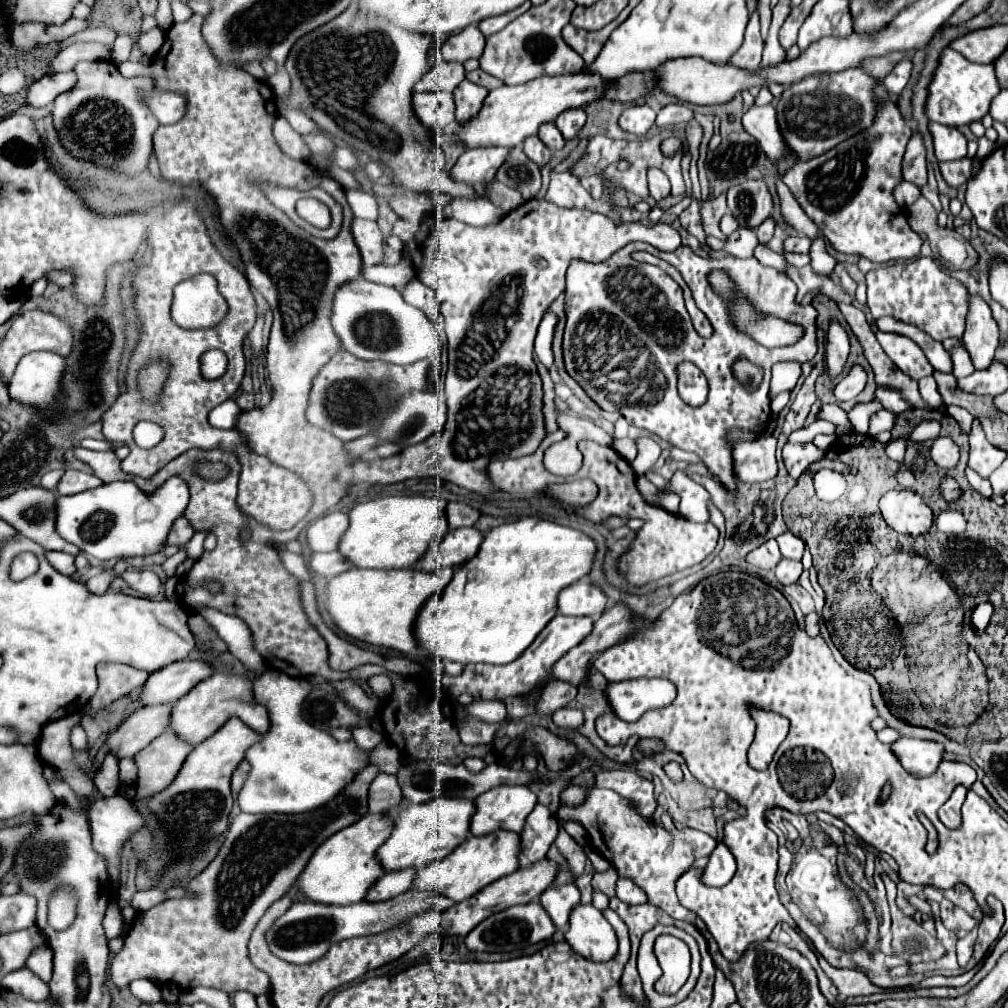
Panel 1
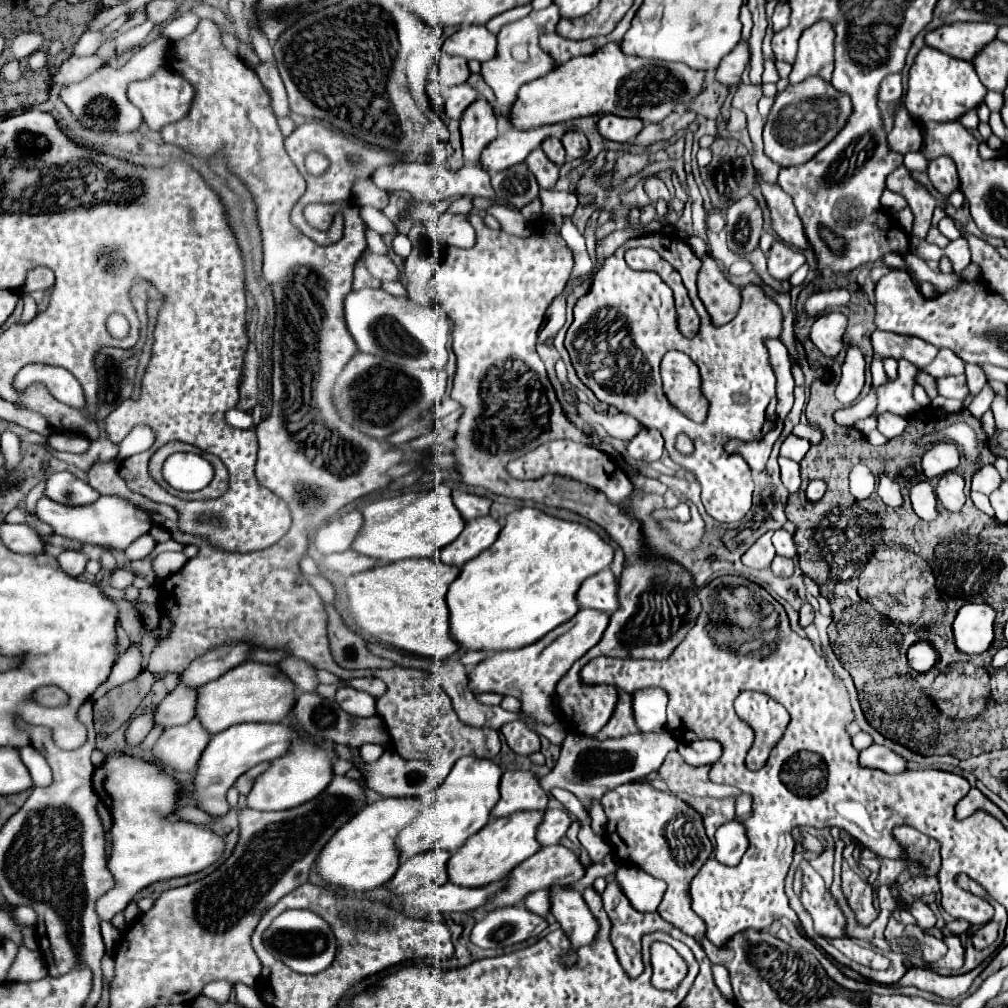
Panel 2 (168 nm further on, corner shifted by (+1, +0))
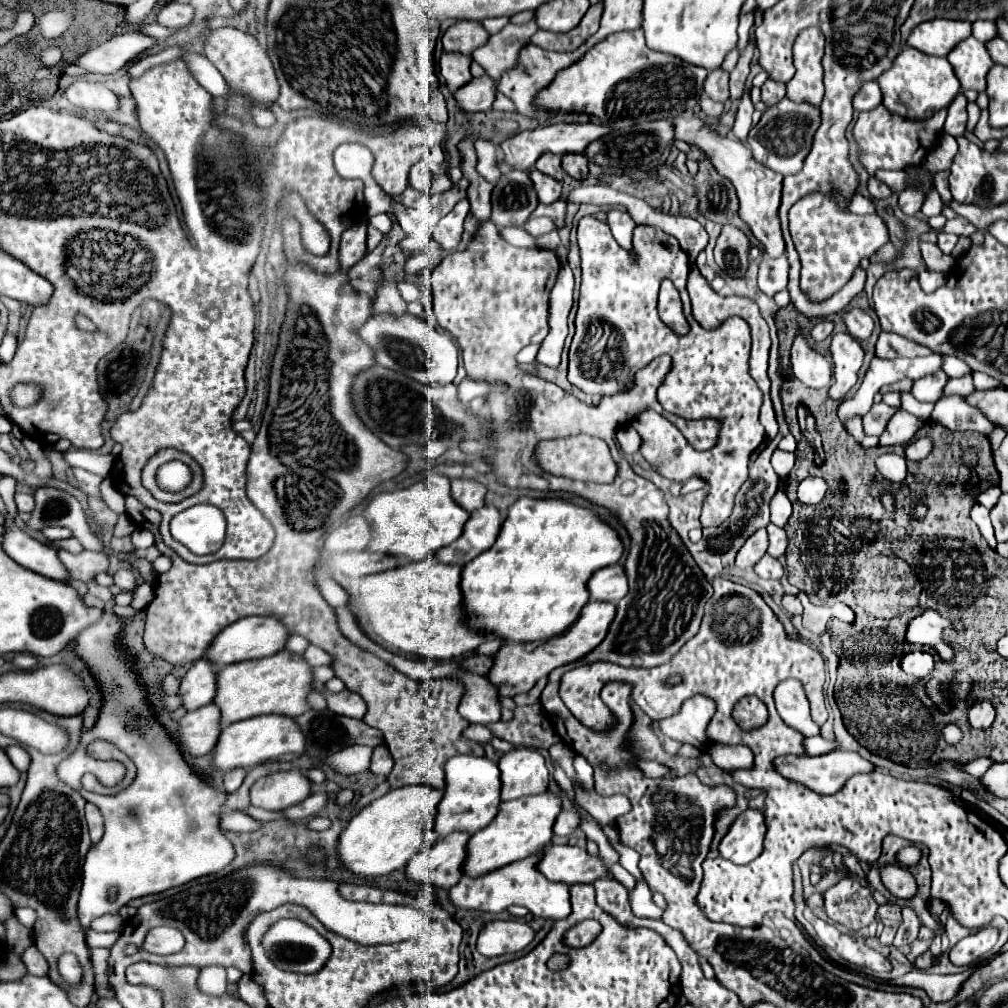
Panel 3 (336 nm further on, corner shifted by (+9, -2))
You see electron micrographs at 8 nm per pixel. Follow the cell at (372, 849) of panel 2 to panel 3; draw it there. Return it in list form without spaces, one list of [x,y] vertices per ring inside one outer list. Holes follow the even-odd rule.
[[[430,785],[390,789],[386,795],[366,805],[342,831],[338,841],[342,863],[358,875],[386,875],[396,869],[404,869],[414,853],[438,839],[438,833],[434,831],[434,821],[440,799],[442,791]],[[428,817],[430,827],[424,823],[428,821]]]

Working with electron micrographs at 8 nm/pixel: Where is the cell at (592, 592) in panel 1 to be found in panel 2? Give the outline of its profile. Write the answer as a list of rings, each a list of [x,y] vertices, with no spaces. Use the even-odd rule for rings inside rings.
[[[604,569],[588,577],[576,593],[580,609],[596,609],[602,613],[614,613],[618,607],[618,581],[610,569]]]

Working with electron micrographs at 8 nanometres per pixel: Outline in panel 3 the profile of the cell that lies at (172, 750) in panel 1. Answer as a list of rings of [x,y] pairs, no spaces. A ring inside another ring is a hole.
[[[210,703],[186,713],[186,717],[180,719],[178,743],[186,757],[200,757],[214,751],[220,733],[220,709],[218,705]]]

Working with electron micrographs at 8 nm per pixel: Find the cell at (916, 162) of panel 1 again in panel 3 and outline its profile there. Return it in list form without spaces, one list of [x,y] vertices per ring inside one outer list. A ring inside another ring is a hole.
[[[870,177],[866,185],[868,185],[868,193],[870,193],[870,197],[872,197],[872,199],[886,199],[888,195],[892,195],[890,187],[888,187],[888,185],[884,185],[882,181],[878,181],[876,177]]]

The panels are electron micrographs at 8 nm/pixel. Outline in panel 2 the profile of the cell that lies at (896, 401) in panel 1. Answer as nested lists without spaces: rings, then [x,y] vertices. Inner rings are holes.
[[[876,329],[872,333],[872,345],[874,345],[874,355],[870,370],[872,384],[875,387],[888,383],[883,366],[885,358],[908,359],[908,361],[916,363],[916,367],[926,367],[938,355],[938,349],[934,345],[922,341],[920,337],[900,335],[900,333],[892,333],[892,331]]]

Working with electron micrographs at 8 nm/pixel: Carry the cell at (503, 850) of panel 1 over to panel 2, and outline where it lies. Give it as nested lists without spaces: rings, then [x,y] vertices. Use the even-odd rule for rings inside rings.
[[[542,811],[514,813],[508,819],[492,819],[482,831],[474,833],[466,843],[448,859],[448,881],[460,887],[484,887],[488,883],[502,881],[518,863],[532,857],[540,845],[534,839],[534,831],[542,819]]]

